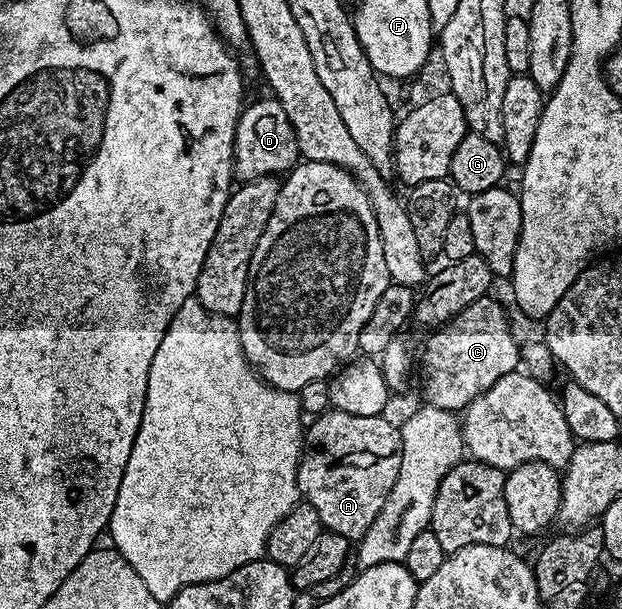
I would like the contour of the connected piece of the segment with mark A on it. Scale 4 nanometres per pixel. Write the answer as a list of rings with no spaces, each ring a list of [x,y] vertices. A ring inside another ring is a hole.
[[[328,409],[322,415],[312,418],[309,426],[305,431],[305,446],[303,456],[299,458],[299,494],[309,505],[313,505],[313,509],[317,509],[317,517],[321,517],[324,528],[333,533],[341,533],[341,537],[352,541],[359,541],[363,534],[369,529],[377,515],[381,511],[381,507],[385,504],[386,498],[393,489],[394,482],[401,473],[401,430],[398,426],[395,427],[383,415],[370,415],[369,417],[357,417],[353,413],[345,413]]]

